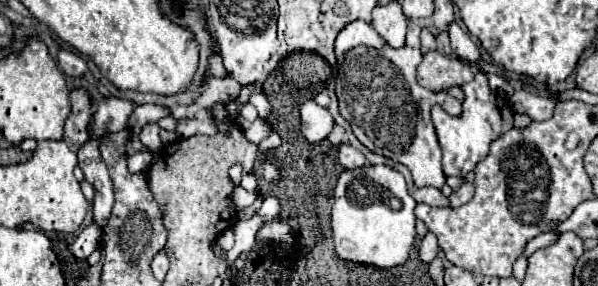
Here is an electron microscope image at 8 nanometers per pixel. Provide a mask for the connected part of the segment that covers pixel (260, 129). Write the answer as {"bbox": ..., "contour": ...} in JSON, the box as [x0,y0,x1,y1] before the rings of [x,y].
{"bbox":[244,119,270,145],"contour":[[[256,119],[256,121],[244,131],[244,137],[246,137],[250,143],[254,143],[254,145],[258,145],[260,141],[264,141],[268,135],[270,135],[270,125],[268,125],[264,119]]]}

